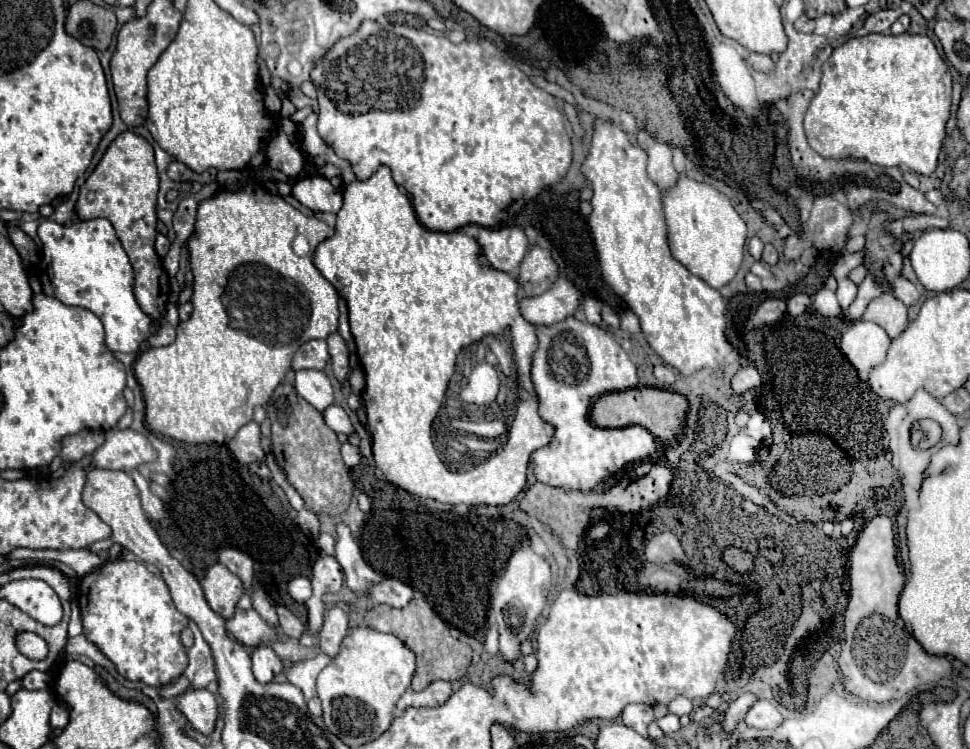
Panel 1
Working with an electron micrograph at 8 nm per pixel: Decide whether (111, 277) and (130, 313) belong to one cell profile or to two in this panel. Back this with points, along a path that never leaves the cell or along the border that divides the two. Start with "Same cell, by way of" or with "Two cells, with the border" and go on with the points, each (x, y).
Same cell, by way of (114, 295)

